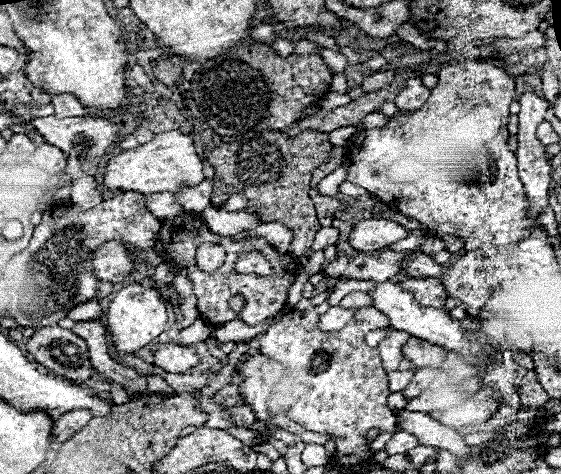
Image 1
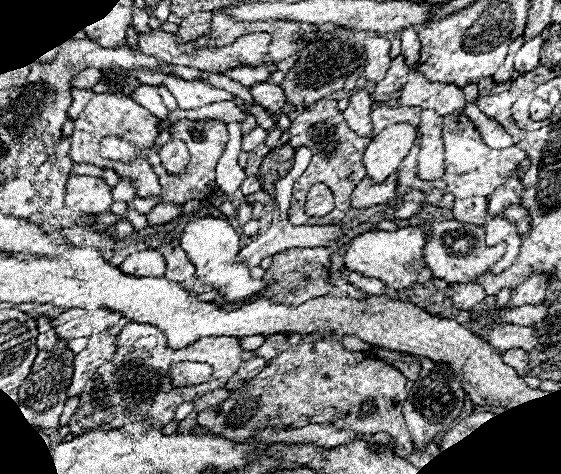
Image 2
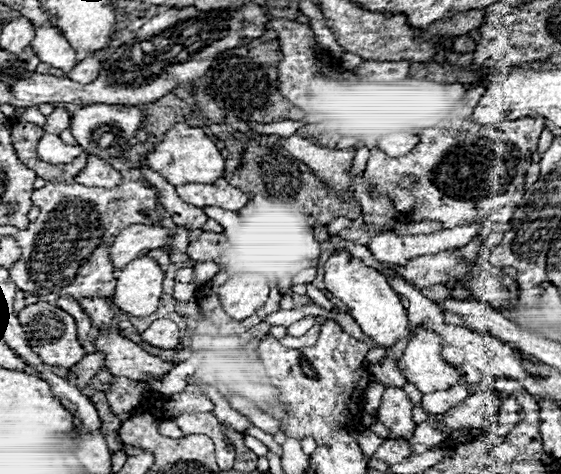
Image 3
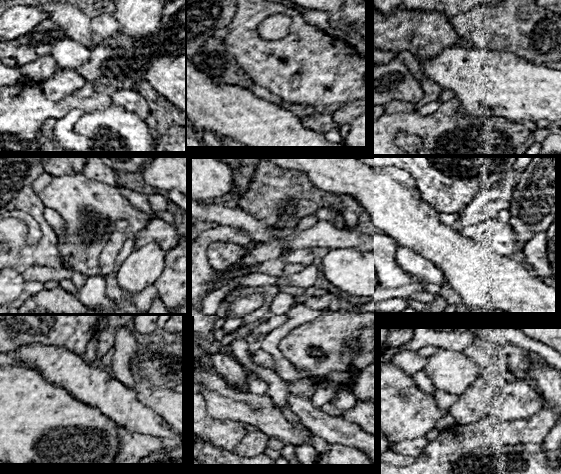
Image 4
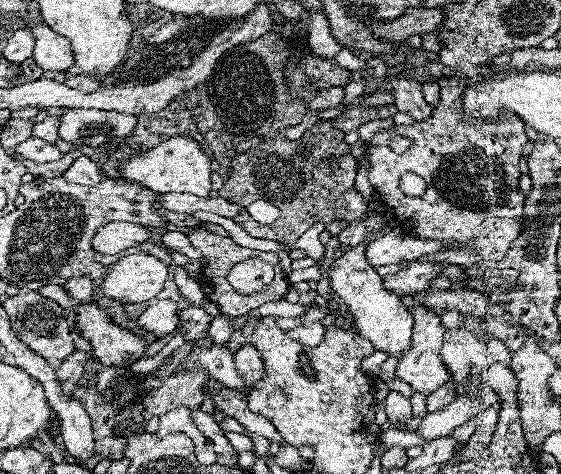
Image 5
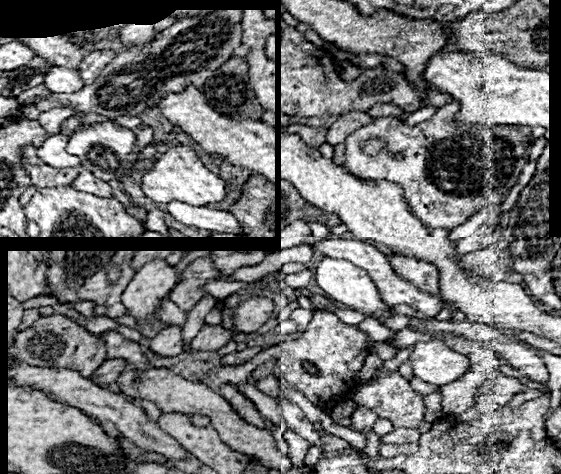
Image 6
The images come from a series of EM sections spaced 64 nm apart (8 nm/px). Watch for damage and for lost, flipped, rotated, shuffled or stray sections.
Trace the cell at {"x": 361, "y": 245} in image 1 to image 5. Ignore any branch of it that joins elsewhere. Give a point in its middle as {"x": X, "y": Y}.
{"x": 397, "y": 247}

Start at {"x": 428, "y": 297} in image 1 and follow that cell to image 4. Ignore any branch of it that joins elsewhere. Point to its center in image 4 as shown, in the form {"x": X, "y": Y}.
{"x": 449, "y": 371}

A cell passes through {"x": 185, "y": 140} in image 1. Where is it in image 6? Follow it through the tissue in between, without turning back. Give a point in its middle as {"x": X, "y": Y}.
{"x": 183, "y": 177}

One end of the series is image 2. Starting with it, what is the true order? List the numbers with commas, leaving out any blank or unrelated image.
2, 4, 6, 3, 5, 1

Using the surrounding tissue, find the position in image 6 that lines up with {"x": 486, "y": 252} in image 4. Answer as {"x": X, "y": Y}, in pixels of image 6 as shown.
{"x": 491, "y": 275}

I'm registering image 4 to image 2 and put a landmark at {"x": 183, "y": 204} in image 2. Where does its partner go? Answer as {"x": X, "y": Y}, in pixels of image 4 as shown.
{"x": 365, "y": 312}

